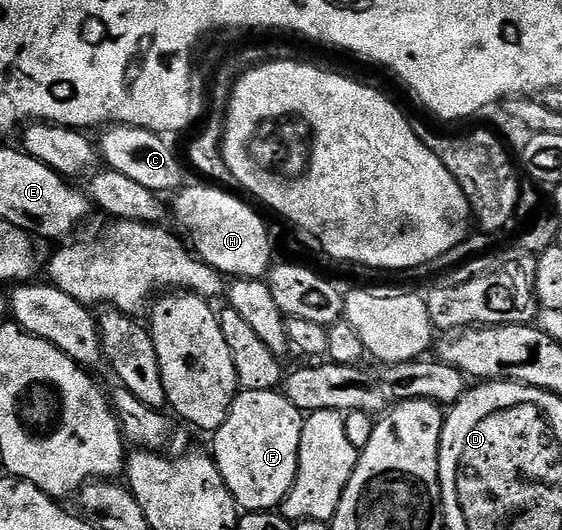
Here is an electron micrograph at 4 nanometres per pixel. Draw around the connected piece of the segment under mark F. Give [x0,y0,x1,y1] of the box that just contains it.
[219,390,305,512]

